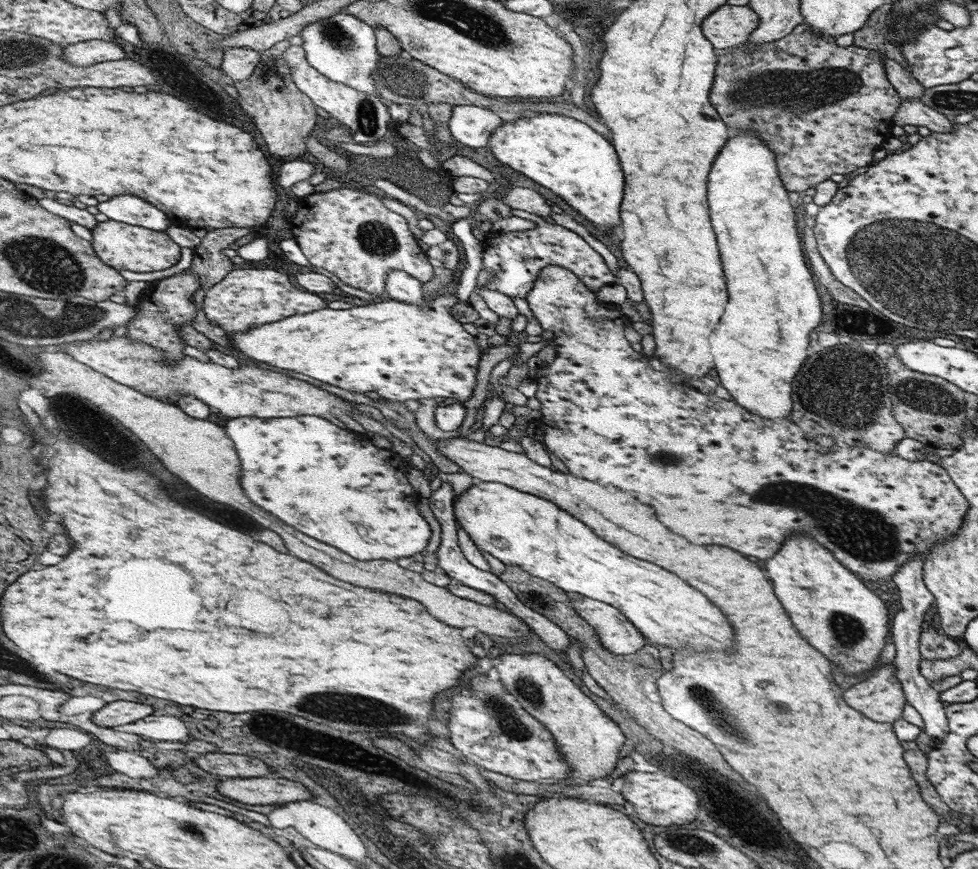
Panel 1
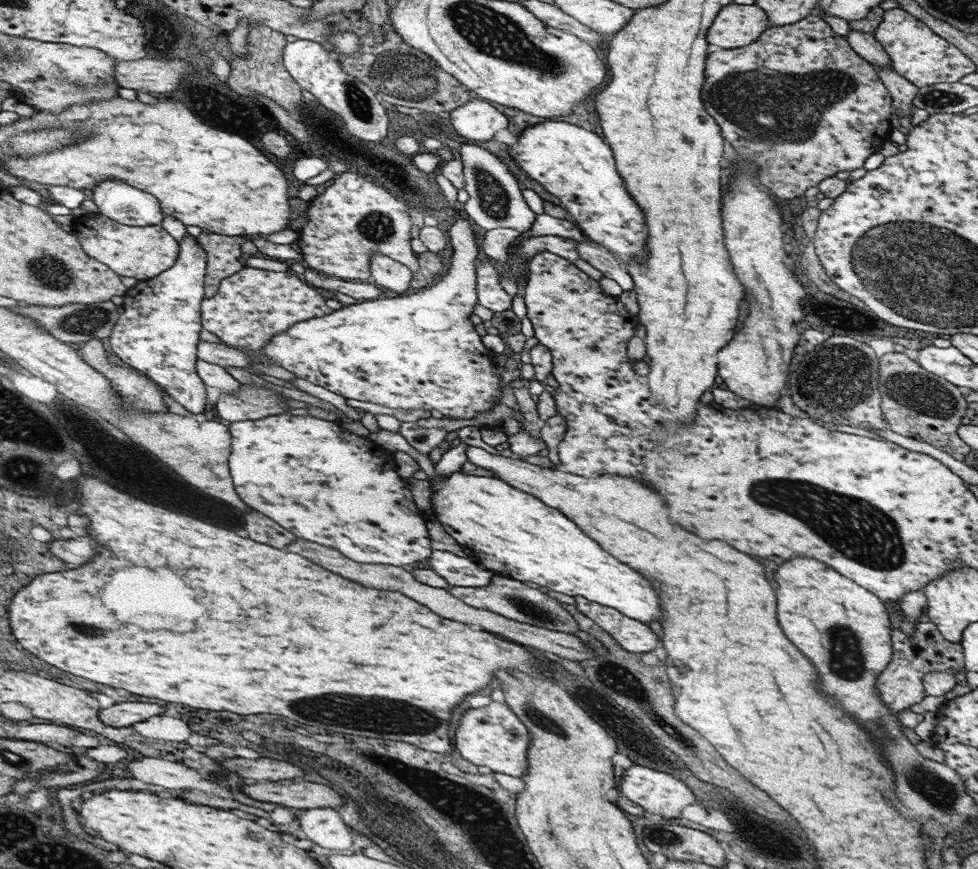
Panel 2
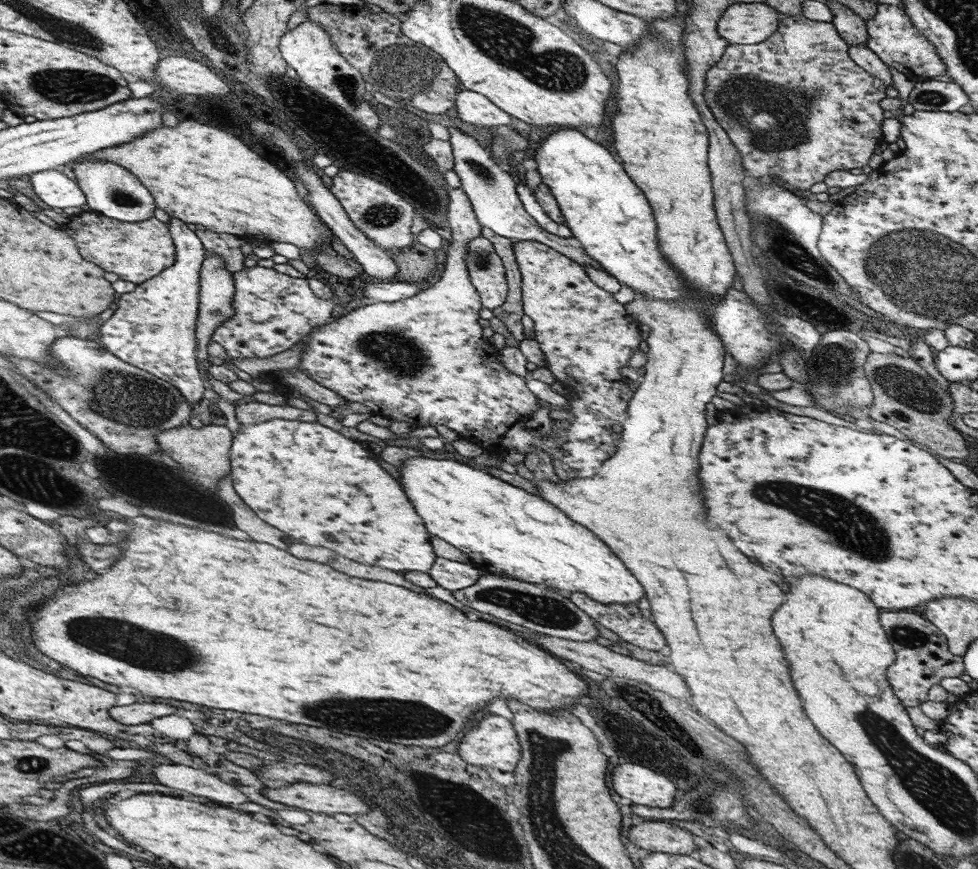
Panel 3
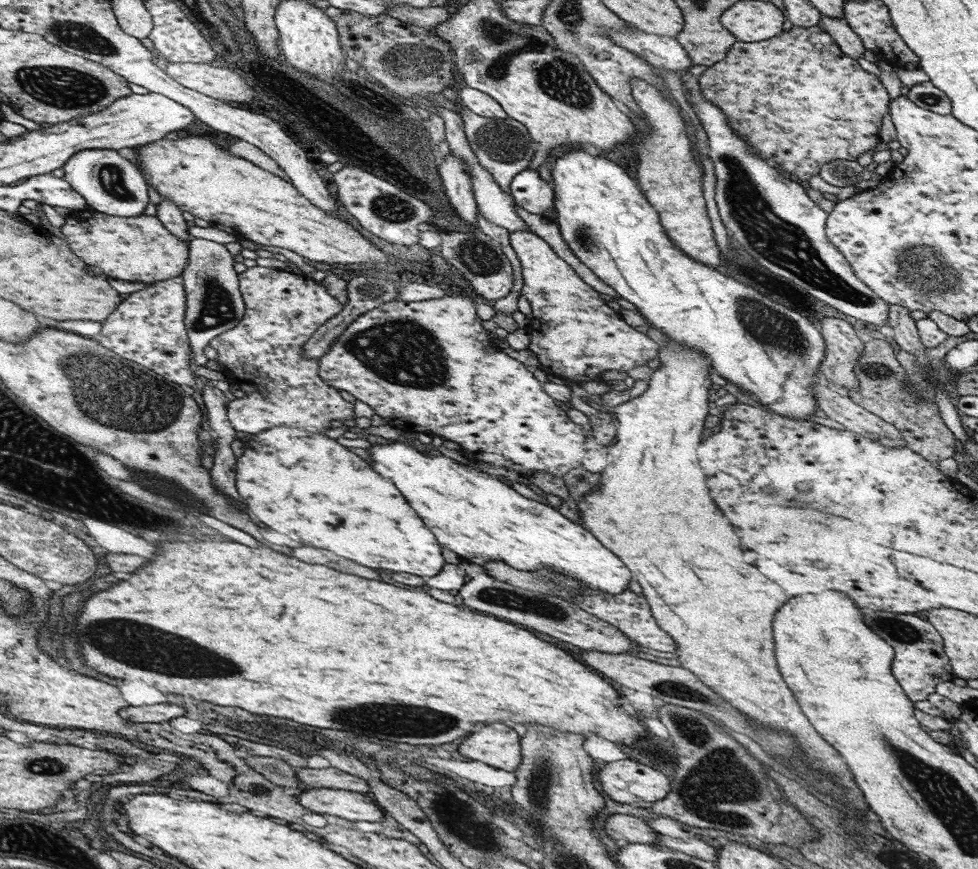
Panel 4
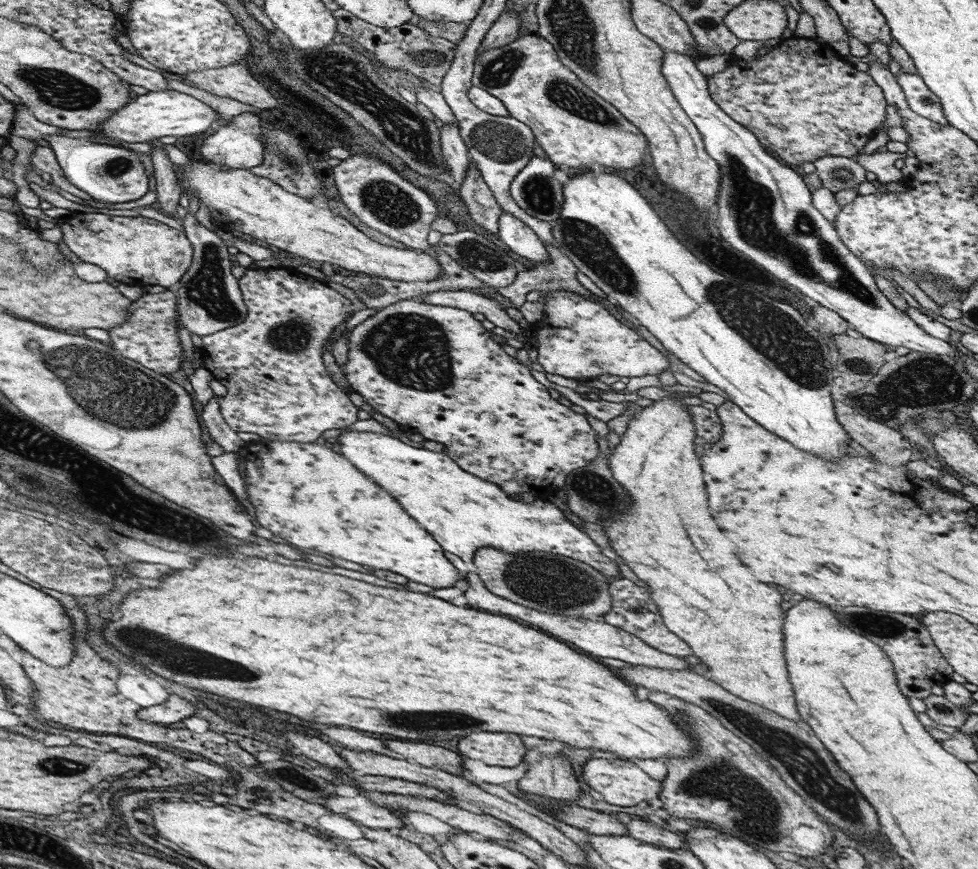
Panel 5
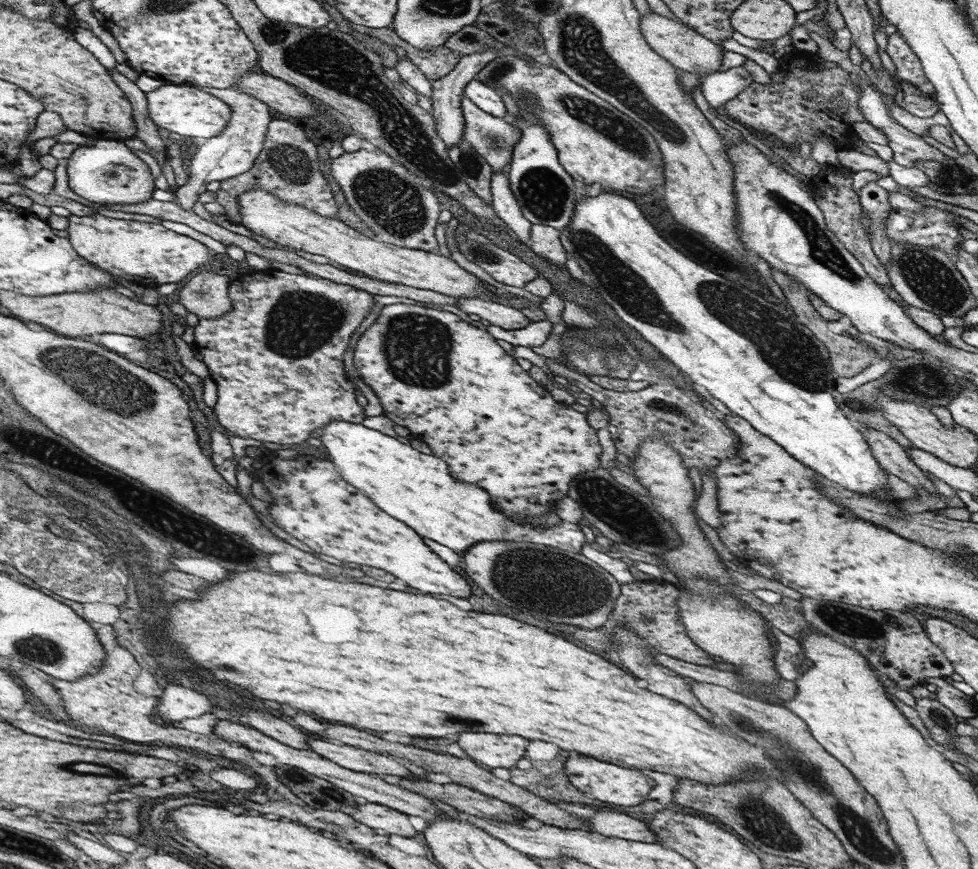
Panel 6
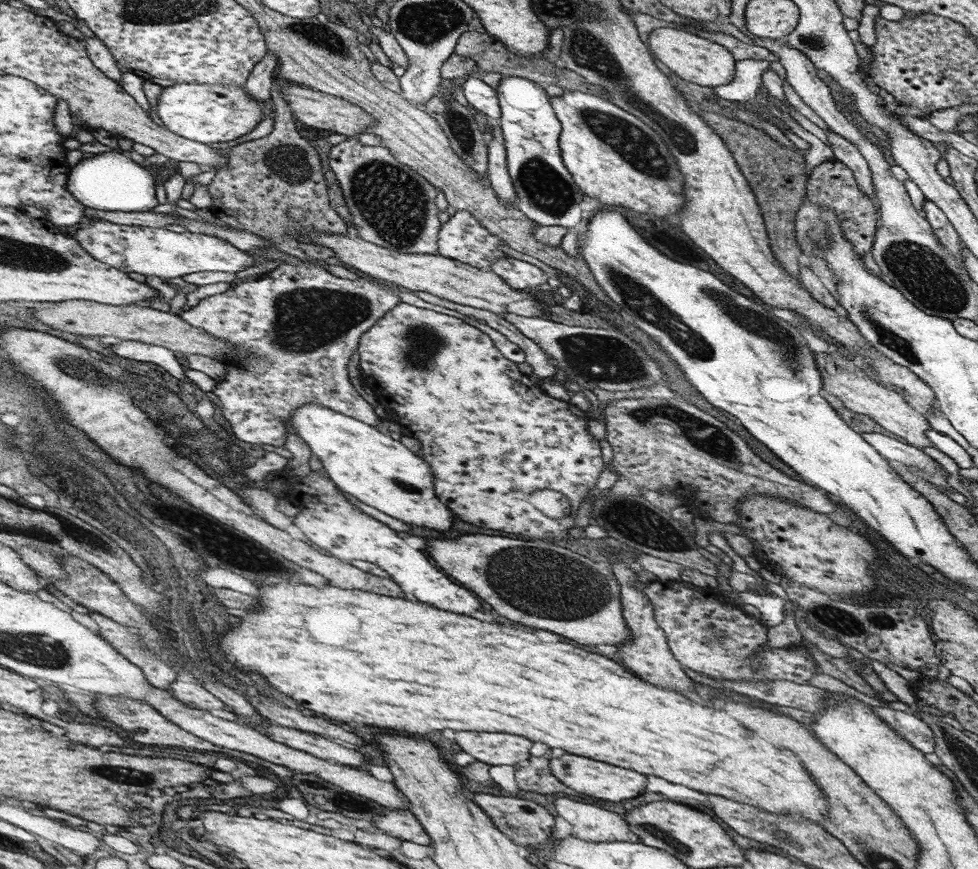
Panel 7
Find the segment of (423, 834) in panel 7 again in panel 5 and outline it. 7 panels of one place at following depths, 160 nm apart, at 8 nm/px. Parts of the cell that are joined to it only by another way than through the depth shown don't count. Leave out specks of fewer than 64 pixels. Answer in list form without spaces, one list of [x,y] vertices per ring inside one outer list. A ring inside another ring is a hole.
[[[365,795],[344,797],[329,796],[322,804],[333,813],[354,820],[360,826],[372,829],[389,831],[391,828],[402,828],[407,825],[405,819],[395,811],[379,806]]]

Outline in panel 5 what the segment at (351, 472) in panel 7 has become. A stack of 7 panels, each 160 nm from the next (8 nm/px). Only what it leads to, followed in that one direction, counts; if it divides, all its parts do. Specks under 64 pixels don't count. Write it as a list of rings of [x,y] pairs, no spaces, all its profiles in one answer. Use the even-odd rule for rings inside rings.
[[[343,429],[337,438],[337,443],[340,446],[340,454],[348,456],[348,461],[356,466],[360,473],[367,474],[368,478],[376,480],[376,484],[380,484],[382,488],[388,488],[388,492],[392,492],[392,496],[396,496],[396,500],[400,500],[400,504],[404,504],[404,508],[408,508],[408,512],[412,512],[412,516],[416,516],[416,520],[420,520],[420,524],[424,524],[424,528],[428,528],[428,532],[436,536],[435,539],[443,545],[448,554],[455,554],[464,562],[472,563],[476,552],[484,546],[494,546],[504,552],[540,550],[540,552],[552,552],[584,561],[596,572],[606,576],[606,580],[610,581],[612,576],[621,578],[619,564],[606,557],[582,527],[566,519],[564,512],[556,507],[552,500],[533,504],[513,500],[508,492],[498,485],[460,468],[444,452],[438,454],[430,450],[414,448],[392,436]]]

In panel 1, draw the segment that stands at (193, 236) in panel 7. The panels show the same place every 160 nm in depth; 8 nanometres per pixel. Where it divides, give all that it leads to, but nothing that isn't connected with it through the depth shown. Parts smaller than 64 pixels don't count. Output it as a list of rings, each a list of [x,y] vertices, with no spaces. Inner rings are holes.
[[[108,219],[105,222],[98,222],[91,233],[94,237],[92,245],[95,246],[97,256],[117,271],[156,272],[166,270],[180,260],[180,246],[174,244],[164,231],[148,230],[142,226],[132,226]]]

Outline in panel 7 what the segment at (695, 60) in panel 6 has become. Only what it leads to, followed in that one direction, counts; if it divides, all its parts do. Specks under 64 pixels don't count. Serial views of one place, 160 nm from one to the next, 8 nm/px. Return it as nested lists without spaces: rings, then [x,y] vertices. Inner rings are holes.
[[[674,27],[658,28],[648,38],[652,52],[674,71],[679,78],[700,86],[720,86],[730,84],[735,75],[736,60],[732,53],[721,44],[706,40],[689,31]]]

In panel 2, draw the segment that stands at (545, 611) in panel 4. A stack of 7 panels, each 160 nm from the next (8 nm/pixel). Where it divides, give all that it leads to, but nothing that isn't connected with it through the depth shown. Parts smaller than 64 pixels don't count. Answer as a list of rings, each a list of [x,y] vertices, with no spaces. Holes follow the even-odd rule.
[[[498,574],[492,576],[492,580],[488,586],[483,587],[462,587],[449,586],[447,591],[474,608],[482,610],[489,610],[496,614],[501,614],[510,620],[516,622],[523,622],[524,624],[531,624],[532,626],[539,626],[540,628],[547,628],[548,630],[556,632],[566,632],[574,634],[581,630],[577,620],[570,614],[568,609],[557,599],[554,599],[543,593],[538,586],[522,583],[507,577],[500,577]]]

